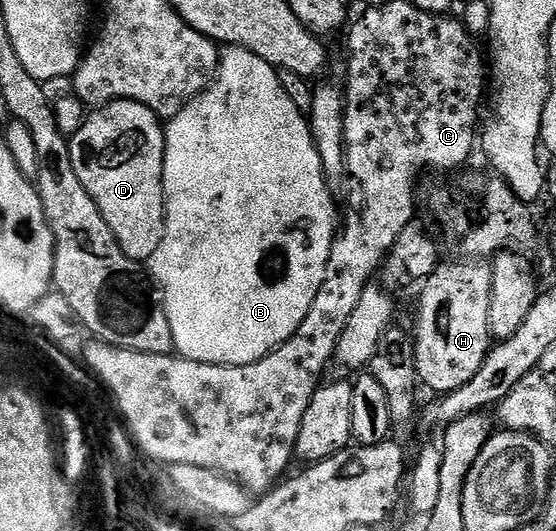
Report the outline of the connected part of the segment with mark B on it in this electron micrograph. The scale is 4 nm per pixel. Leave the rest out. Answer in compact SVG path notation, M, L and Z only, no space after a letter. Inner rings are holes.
M231 45L221 50L218 58L218 71L214 74L214 80L210 82L208 88L200 96L193 97L175 117L169 118L168 124L165 126L165 131L166 154L164 155L164 175L162 176L162 194L166 200L164 239L160 243L160 247L156 247L156 251L150 257L148 273L152 278L153 284L156 286L157 292L160 294L162 304L166 306L168 327L172 327L174 348L188 361L199 361L200 363L208 363L209 365L247 365L248 363L256 363L260 359L267 357L270 353L273 353L276 347L280 347L285 341L292 339L292 335L296 335L300 323L304 323L304 315L308 315L312 303L316 303L316 295L320 295L320 285L324 283L324 271L328 267L328 259L332 255L332 243L336 236L336 209L334 213L334 197L330 194L332 189L326 180L326 172L322 170L320 151L316 151L316 143L310 130L310 122L298 110L296 103L292 103L292 99L288 99L287 93L284 92L284 87L280 87L278 70L273 65L264 63L264 59L260 59L260 55L252 55L252 51L248 51L244 47Z

